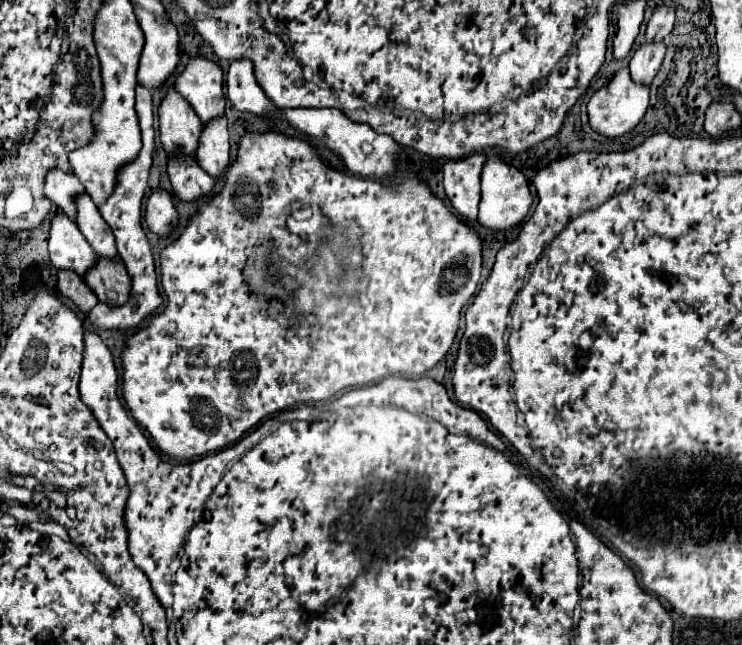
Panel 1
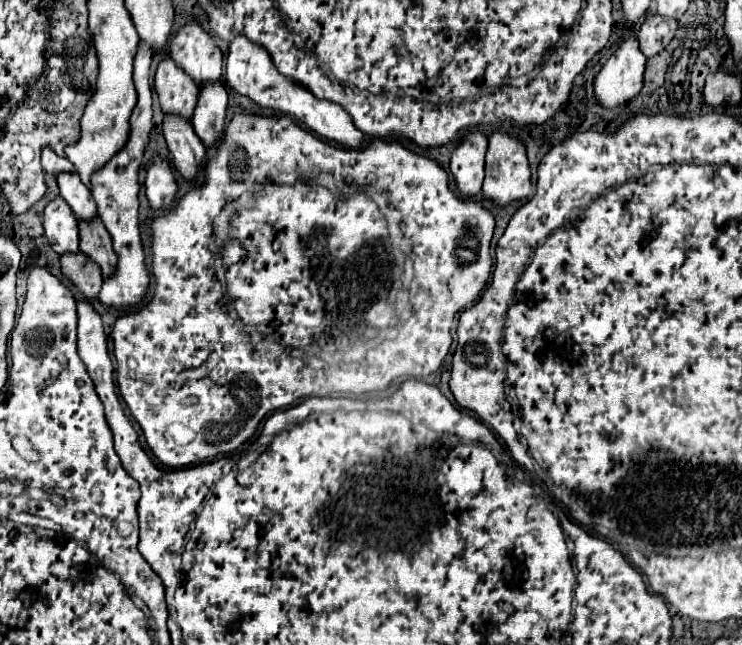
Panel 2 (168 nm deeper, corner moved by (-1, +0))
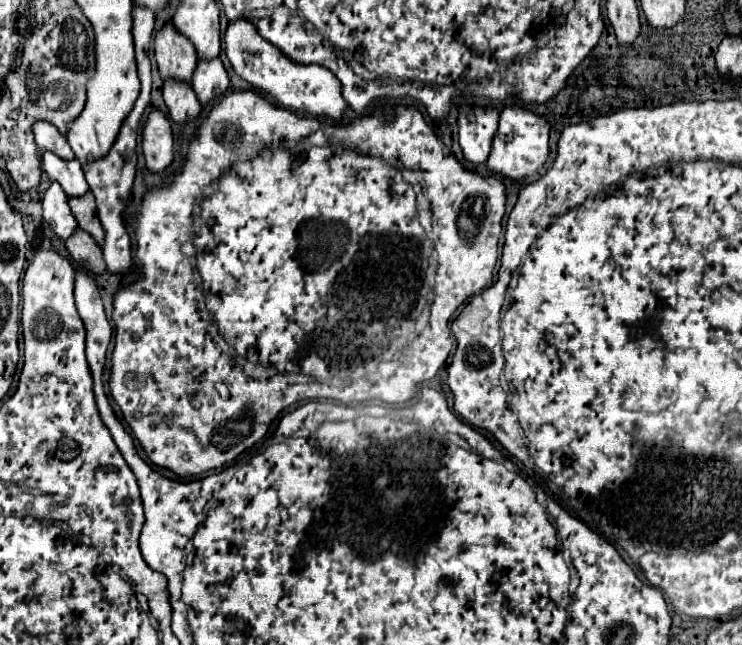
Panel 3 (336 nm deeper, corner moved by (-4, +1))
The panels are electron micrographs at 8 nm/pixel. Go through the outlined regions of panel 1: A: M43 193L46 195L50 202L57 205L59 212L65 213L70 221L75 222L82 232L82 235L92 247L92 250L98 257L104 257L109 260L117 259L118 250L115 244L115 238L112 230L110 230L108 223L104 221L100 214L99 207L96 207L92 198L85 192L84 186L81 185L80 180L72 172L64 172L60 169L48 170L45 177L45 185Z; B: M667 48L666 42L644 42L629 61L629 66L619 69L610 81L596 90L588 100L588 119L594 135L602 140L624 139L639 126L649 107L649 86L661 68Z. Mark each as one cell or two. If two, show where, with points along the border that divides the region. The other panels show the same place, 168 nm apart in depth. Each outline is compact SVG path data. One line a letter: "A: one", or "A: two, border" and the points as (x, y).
A: two, border (84, 192), (75, 200), (76, 222)
B: two, border (629, 66), (630, 77), (639, 84), (648, 86)

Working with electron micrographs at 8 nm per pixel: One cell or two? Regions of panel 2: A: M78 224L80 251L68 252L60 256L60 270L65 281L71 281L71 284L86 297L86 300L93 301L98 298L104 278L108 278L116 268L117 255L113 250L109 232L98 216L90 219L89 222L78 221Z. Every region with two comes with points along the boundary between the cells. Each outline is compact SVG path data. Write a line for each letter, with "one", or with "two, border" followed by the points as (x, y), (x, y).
A: two, border (80, 251), (98, 265), (104, 277)

